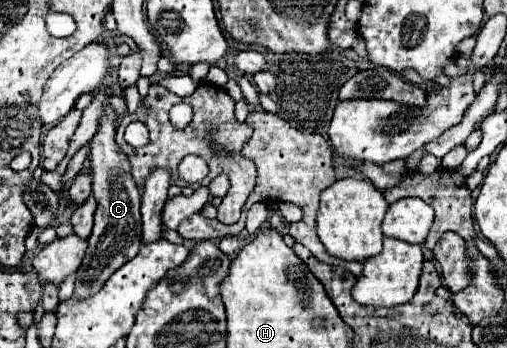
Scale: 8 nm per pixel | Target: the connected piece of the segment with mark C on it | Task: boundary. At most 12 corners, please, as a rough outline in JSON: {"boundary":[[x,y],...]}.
{"boundary":[[106,110],[90,146],[94,230],[74,296],[142,246],[140,192]]}

